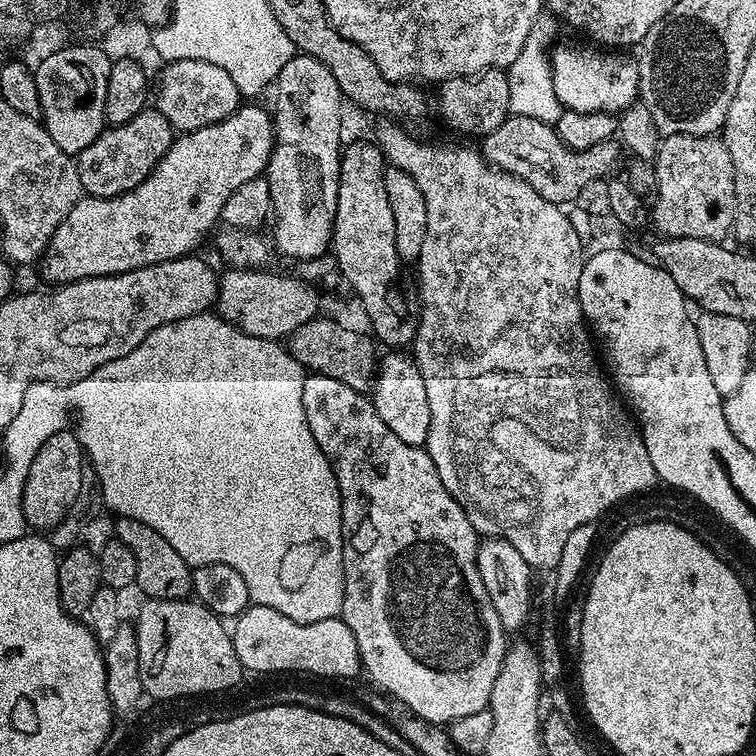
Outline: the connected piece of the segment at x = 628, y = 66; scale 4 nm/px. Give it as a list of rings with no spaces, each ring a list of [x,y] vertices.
[[[564,44],[561,48],[553,47],[550,52],[550,61],[552,63],[552,82],[554,84],[554,94],[558,96],[558,102],[569,112],[607,112],[609,114],[619,114],[623,112],[625,108],[632,106],[637,103],[640,95],[640,75],[636,69],[635,59],[628,54],[621,54],[616,50],[601,50],[596,46],[588,46],[592,48],[583,48],[580,44]]]

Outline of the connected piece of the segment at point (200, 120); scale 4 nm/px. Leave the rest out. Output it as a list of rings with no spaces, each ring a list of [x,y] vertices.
[[[173,60],[165,63],[156,85],[154,106],[164,115],[166,122],[170,122],[172,129],[180,134],[224,120],[242,104],[238,86],[234,86],[234,78],[230,78],[222,66],[201,60]]]

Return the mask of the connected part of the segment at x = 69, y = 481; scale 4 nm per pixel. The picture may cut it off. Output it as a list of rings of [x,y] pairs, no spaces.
[[[65,430],[50,434],[42,450],[38,450],[34,462],[30,462],[28,477],[18,496],[29,529],[53,530],[59,526],[70,510],[71,503],[78,497],[85,473],[86,457],[75,431]]]

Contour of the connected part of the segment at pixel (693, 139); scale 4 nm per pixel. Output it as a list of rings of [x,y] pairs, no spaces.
[[[674,134],[659,141],[654,159],[656,195],[650,204],[650,220],[664,238],[702,238],[723,241],[732,231],[736,199],[734,198],[734,162],[730,162],[730,150],[726,150],[719,135],[691,136]]]

